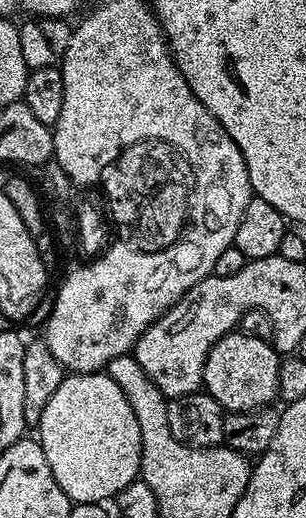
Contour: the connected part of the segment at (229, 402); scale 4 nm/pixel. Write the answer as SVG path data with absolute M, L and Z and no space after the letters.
M234 332L223 336L211 348L211 352L203 359L203 390L214 398L222 410L258 410L260 406L268 406L278 397L281 389L281 358L270 343L259 340L255 336L247 336Z

